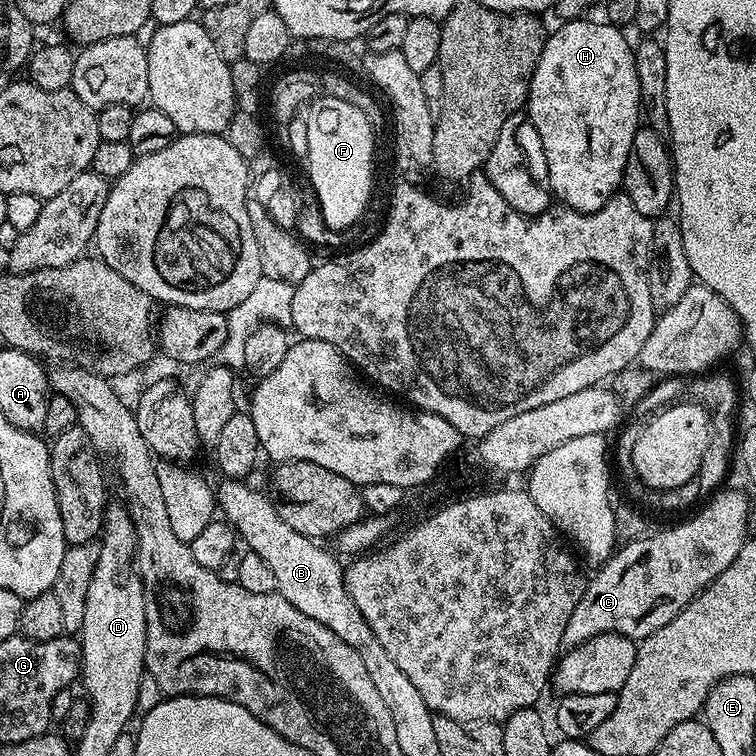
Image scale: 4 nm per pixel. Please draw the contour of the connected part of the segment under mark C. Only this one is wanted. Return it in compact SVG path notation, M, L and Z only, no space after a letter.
M736 488L719 492L697 516L673 528L665 527L656 538L617 547L612 559L595 569L596 577L585 583L582 598L574 606L574 614L570 614L570 622L566 622L566 634L562 634L565 649L576 648L603 632L617 632L637 642L643 640L666 626L738 558L744 541L749 539L750 497Z

